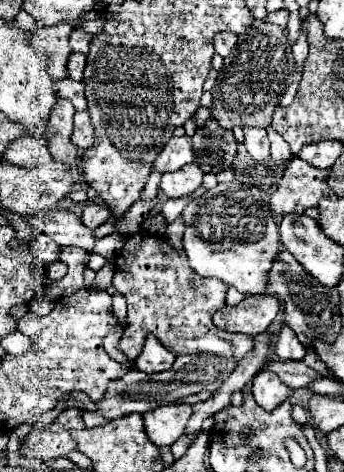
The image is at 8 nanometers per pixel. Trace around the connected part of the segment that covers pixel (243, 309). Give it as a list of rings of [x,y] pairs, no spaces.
[[[252,295],[234,307],[226,305],[218,313],[214,313],[214,325],[230,333],[244,333],[254,337],[270,327],[278,311],[280,311],[280,301],[276,297]]]

